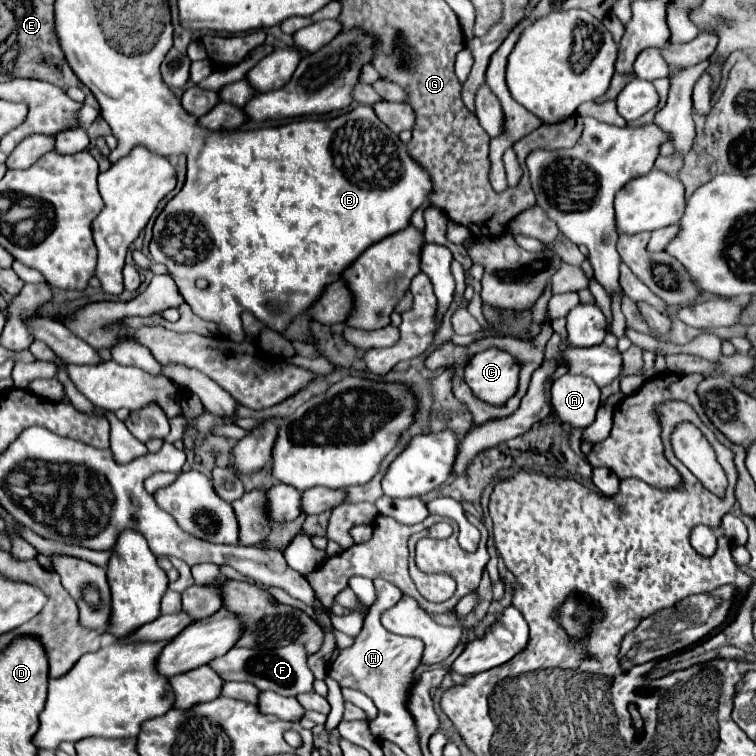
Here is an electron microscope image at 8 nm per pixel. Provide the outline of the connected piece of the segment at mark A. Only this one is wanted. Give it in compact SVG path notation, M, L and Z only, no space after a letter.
M564 374L552 384L552 408L556 416L574 428L586 428L594 422L600 406L600 388L584 376Z

